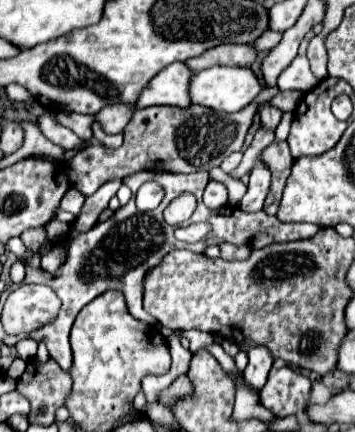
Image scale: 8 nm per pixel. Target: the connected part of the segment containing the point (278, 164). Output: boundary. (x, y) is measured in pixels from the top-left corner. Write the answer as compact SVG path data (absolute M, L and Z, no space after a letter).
M274 140L268 148L262 150L258 160L266 168L270 168L270 174L272 174L272 184L270 184L270 192L268 192L266 202L264 202L264 212L274 216L278 210L280 198L282 198L282 190L284 190L286 180L290 176L290 168L294 164L294 158L290 154L286 140Z

